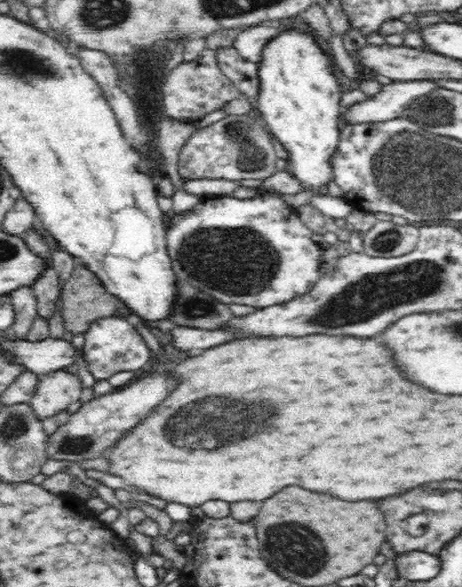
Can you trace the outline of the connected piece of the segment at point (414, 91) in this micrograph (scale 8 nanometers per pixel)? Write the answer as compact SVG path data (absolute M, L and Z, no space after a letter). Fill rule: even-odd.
M435 80L394 81L384 85L382 90L366 102L348 109L346 122L360 120L393 119L412 106L417 99L444 88Z

